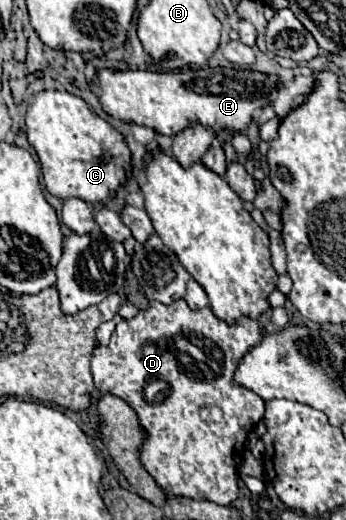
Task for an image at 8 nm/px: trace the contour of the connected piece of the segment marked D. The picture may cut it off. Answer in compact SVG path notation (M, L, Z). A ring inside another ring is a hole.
M175 300L173 304L165 306L161 302L151 302L151 306L147 310L141 310L139 316L135 316L133 320L121 320L113 334L111 334L111 340L107 346L101 346L95 342L95 348L93 348L93 354L91 354L91 374L93 374L93 382L95 382L95 388L101 392L101 394L115 394L119 398L123 398L139 416L139 422L143 426L143 430L147 432L147 440L141 448L141 462L143 466L147 468L147 472L157 480L157 484L161 488L165 488L167 494L175 494L175 496L183 496L183 498L191 498L191 500L209 500L209 502L217 502L217 504L231 504L235 498L237 498L237 470L239 470L239 464L241 464L241 458L243 458L243 450L245 450L245 442L247 442L247 436L249 432L253 432L253 428L257 426L257 422L263 418L265 414L265 402L253 394L251 390L245 390L245 388L239 388L239 386L233 386L233 372L239 364L239 360L243 358L245 352L249 352L253 346L257 346L261 342L263 334L261 334L261 328L259 328L259 322L251 320L251 318L239 318L235 324L227 324L223 320L219 320L211 308L203 308L203 310L191 310L187 306L185 300ZM207 406L217 406L221 412L223 412L223 418L217 418L213 422L207 422L201 418L201 410L207 408Z

